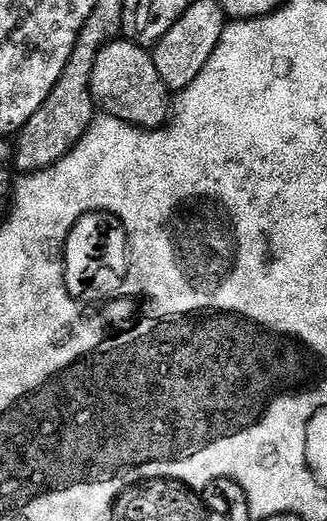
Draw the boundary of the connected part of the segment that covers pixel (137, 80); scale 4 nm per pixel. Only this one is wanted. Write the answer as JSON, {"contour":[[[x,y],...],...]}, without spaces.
{"contour":[[[125,40],[109,42],[100,52],[100,56],[96,56],[96,68],[92,68],[90,87],[95,107],[102,114],[112,116],[116,120],[124,120],[142,130],[163,129],[172,117],[172,92],[166,87],[164,80],[160,80],[160,72],[156,72],[153,53],[145,46],[137,46],[136,43]]]}

